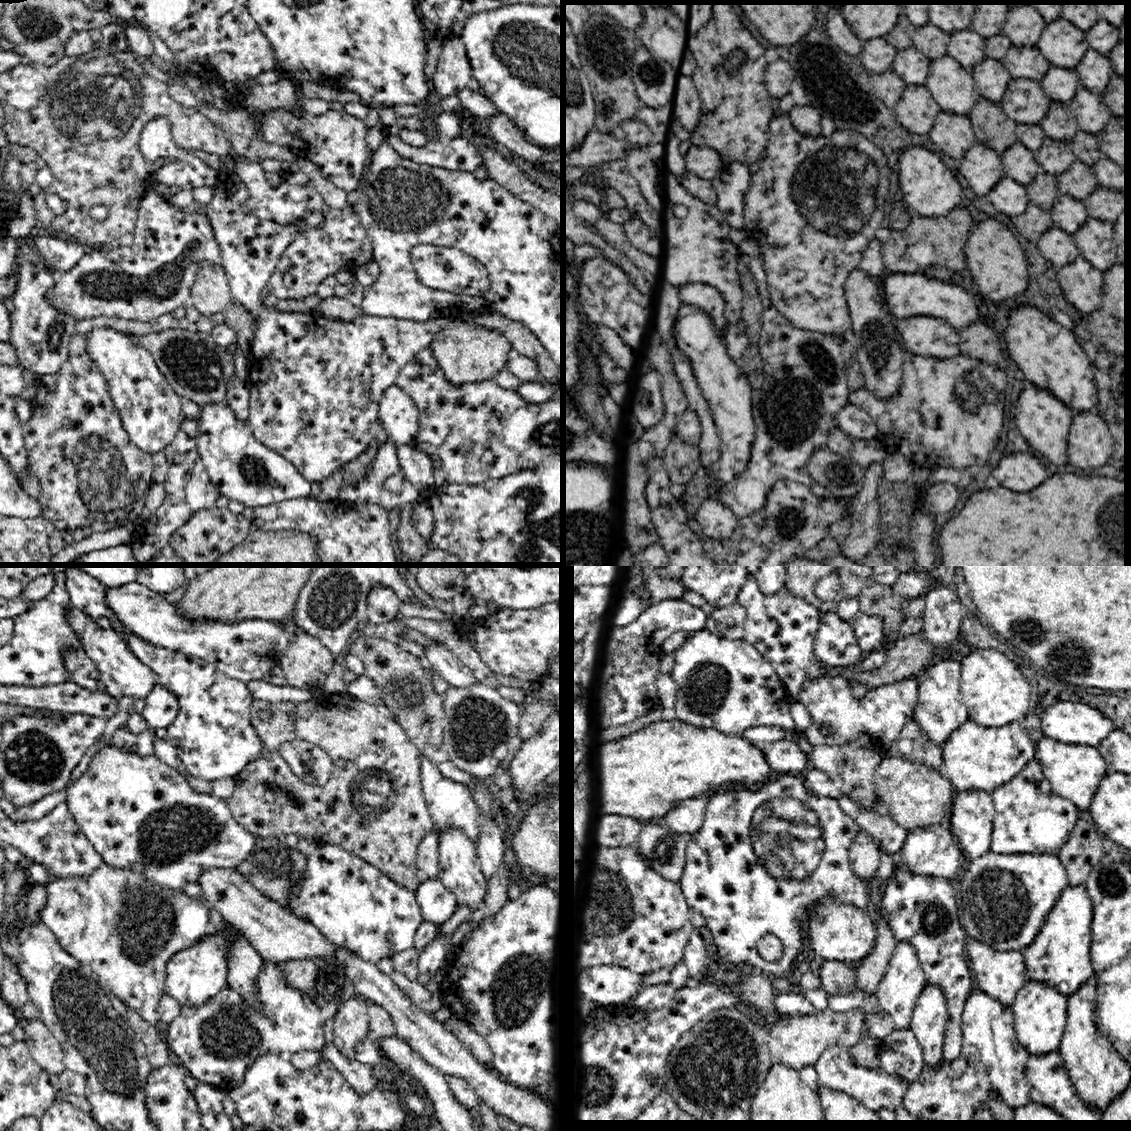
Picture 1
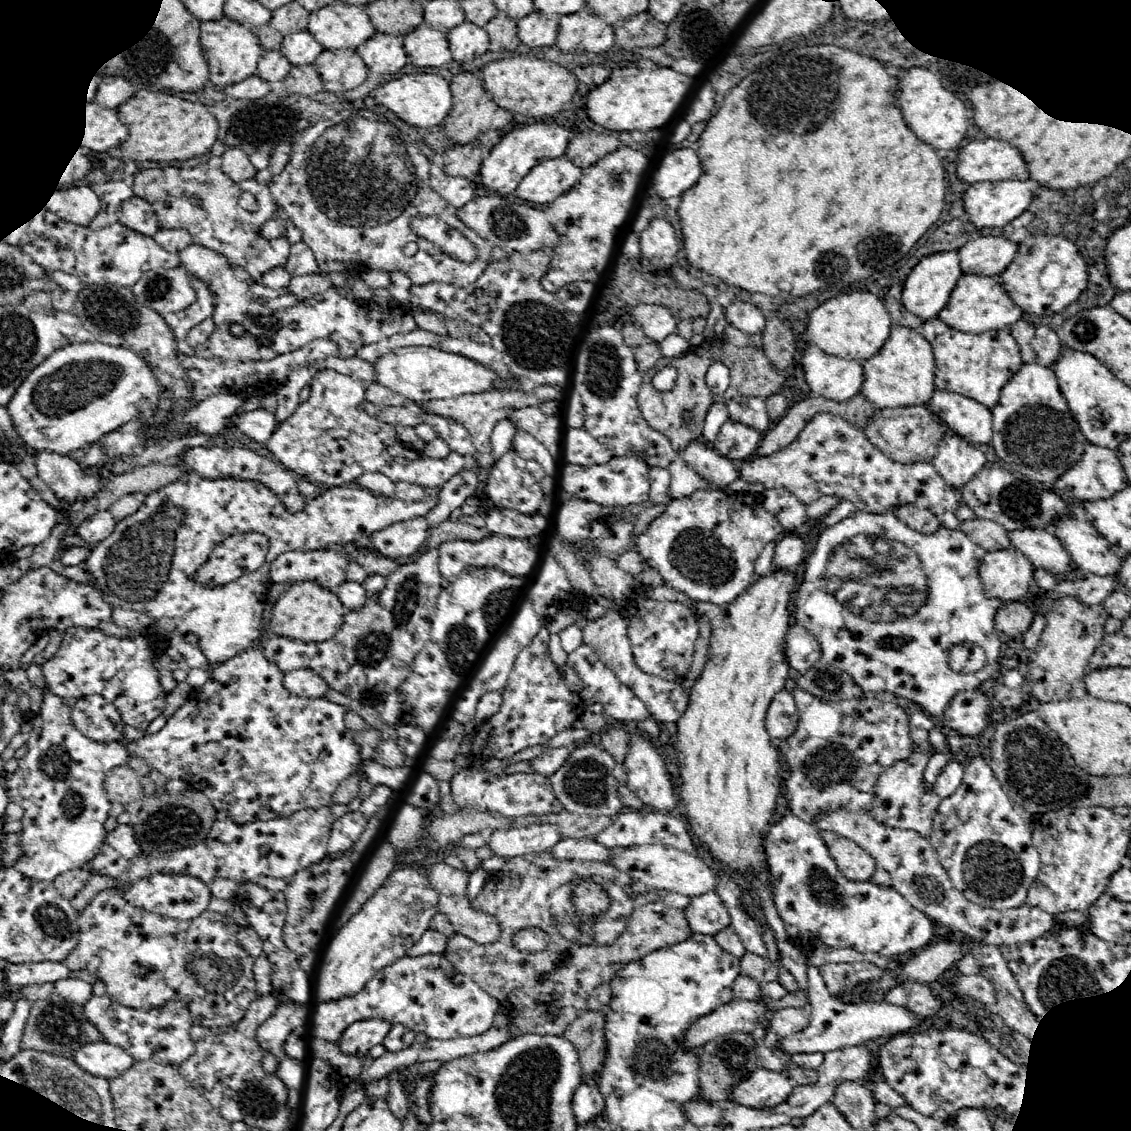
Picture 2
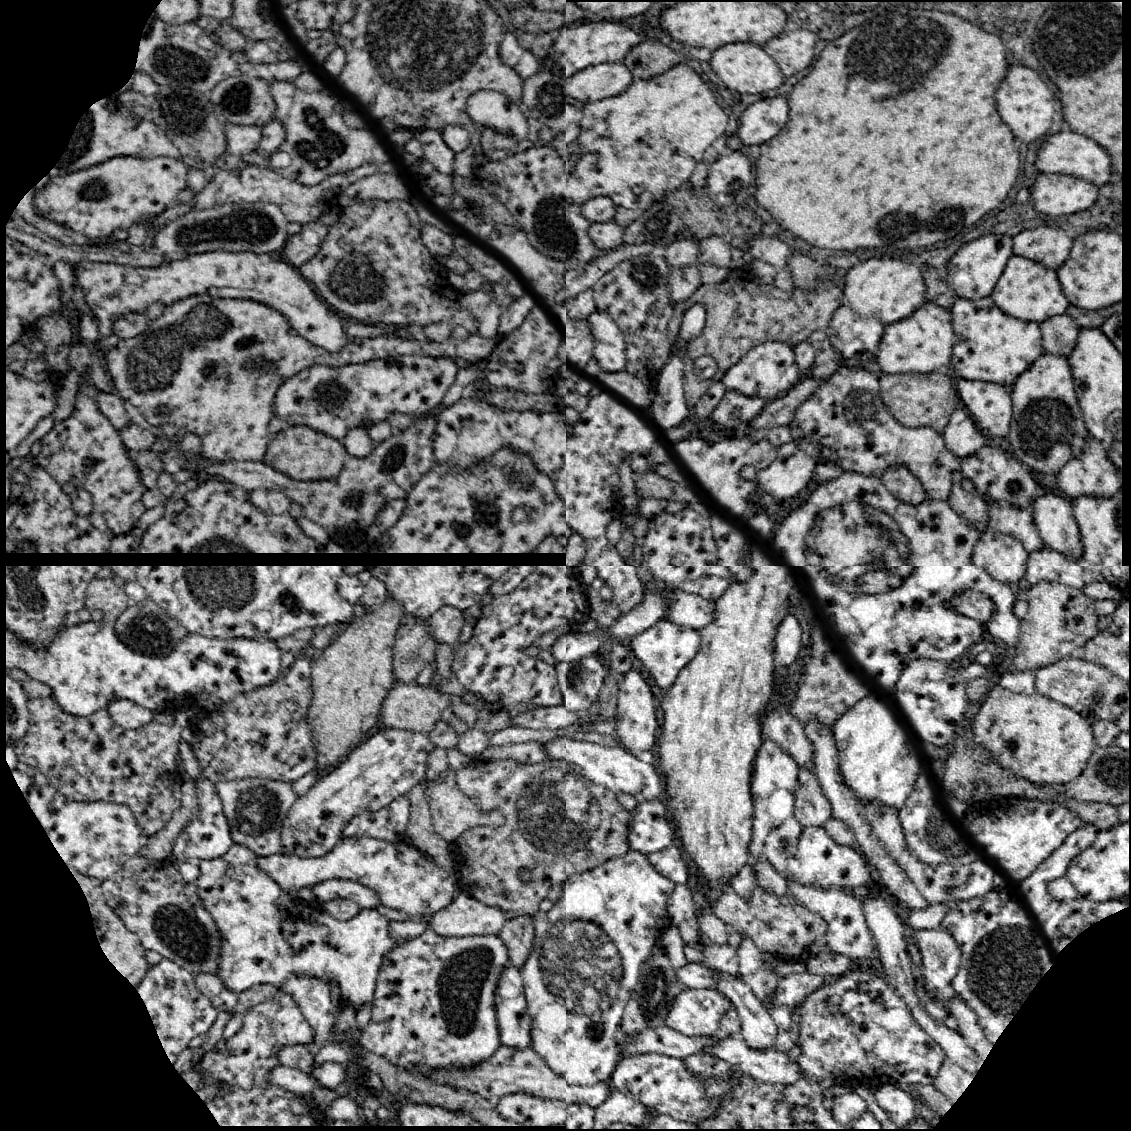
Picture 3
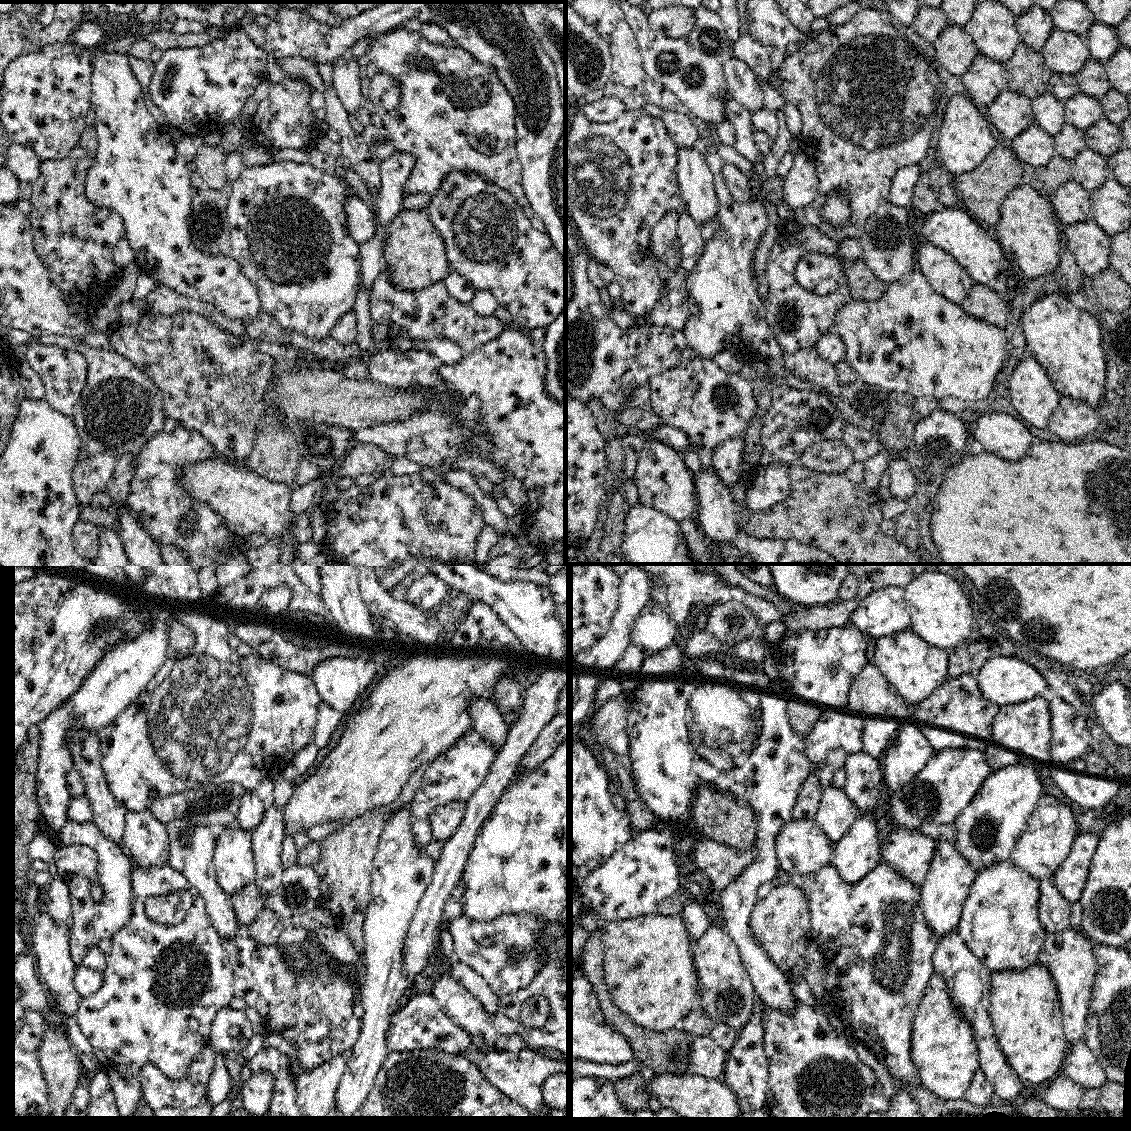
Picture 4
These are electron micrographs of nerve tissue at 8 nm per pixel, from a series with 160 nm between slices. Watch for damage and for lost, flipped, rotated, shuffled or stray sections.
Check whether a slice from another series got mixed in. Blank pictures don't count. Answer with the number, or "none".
none

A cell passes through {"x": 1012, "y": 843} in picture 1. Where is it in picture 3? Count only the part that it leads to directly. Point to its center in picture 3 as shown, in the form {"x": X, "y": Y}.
{"x": 989, "y": 344}

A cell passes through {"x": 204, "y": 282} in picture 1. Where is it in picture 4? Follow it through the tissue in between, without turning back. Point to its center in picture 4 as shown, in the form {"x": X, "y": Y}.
{"x": 211, "y": 165}

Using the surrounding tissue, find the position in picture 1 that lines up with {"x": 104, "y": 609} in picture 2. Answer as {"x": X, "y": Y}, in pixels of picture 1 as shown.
{"x": 353, "y": 192}

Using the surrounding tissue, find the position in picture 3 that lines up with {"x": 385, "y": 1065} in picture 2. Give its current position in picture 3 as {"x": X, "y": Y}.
{"x": 331, "y": 930}

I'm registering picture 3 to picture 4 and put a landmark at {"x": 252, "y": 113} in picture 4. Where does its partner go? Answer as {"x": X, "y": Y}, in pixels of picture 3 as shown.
{"x": 98, "y": 526}

